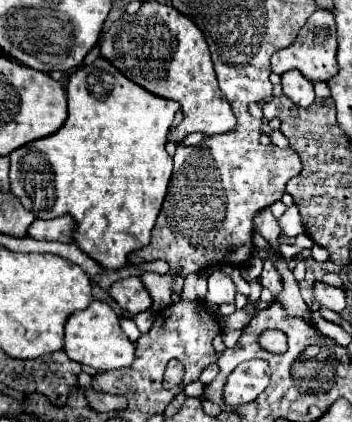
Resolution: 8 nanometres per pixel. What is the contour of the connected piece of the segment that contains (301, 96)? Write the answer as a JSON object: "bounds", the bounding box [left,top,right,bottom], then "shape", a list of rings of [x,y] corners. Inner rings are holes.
{"bounds":[282,70,314,108],"shape":[[[288,70],[286,74],[282,74],[282,90],[300,108],[308,108],[314,102],[312,82],[306,82],[306,78],[298,74],[298,70]]]}

